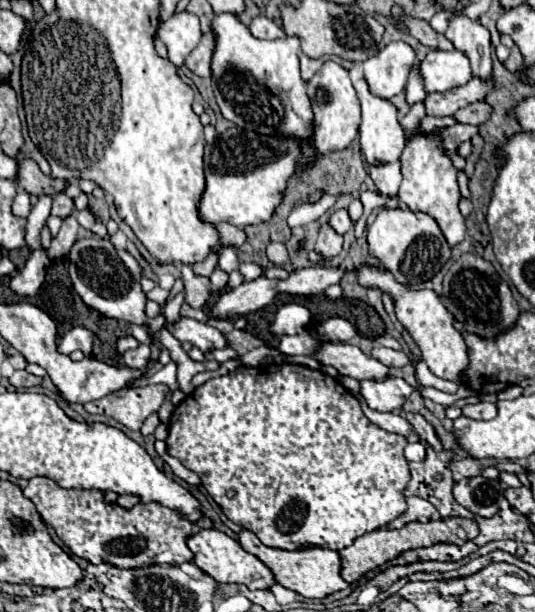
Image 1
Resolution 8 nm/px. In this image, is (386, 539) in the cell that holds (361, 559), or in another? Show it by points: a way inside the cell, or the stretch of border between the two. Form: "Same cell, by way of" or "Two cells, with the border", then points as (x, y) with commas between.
Same cell, by way of (372, 543)

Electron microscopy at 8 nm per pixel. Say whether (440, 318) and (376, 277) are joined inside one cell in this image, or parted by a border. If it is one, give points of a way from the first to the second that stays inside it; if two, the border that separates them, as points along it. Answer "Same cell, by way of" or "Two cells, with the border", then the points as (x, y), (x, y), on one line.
Same cell, by way of (411, 302)

